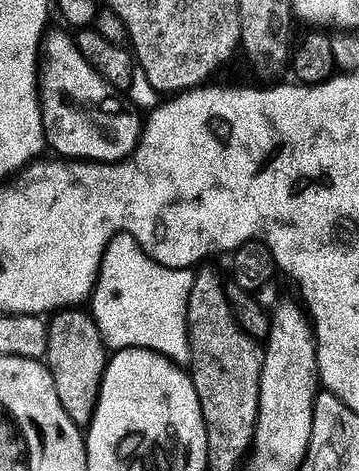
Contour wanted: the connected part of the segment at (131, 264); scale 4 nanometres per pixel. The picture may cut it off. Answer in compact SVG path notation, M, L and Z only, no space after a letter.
M120 233L113 237L109 247L106 248L106 254L102 260L102 270L98 272L98 283L94 286L94 296L92 298L92 316L94 322L100 327L102 338L106 341L111 350L121 351L123 349L147 349L153 353L159 353L167 357L169 361L174 361L177 365L186 367L190 363L190 336L188 335L188 299L192 295L192 283L194 282L194 273L188 269L169 269L160 263L153 261L139 246L135 237L130 237L126 233Z

